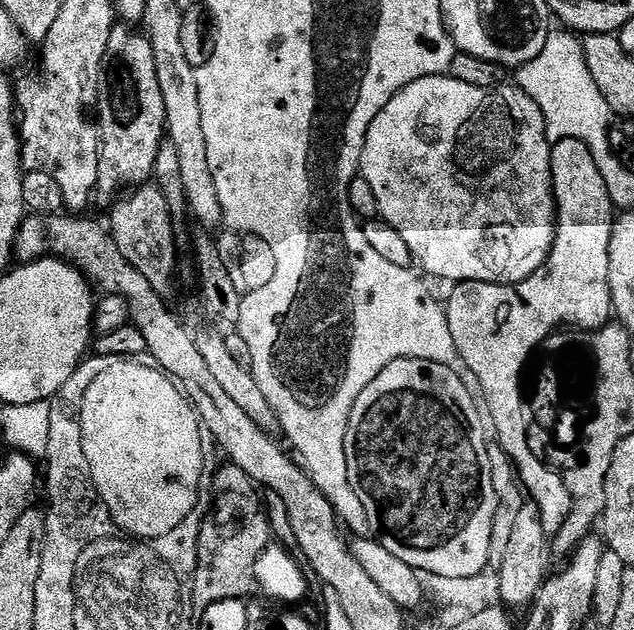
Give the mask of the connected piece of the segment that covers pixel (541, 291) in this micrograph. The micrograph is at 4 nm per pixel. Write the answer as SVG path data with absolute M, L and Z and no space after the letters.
M560 140L550 149L550 169L552 170L552 186L554 187L554 203L560 227L554 234L554 245L540 270L519 284L485 284L475 280L463 280L455 283L450 292L450 301L445 301L446 321L448 330L452 330L452 342L456 342L458 359L472 375L478 379L482 392L486 395L488 420L494 423L497 443L509 454L516 469L517 479L521 487L528 493L529 499L540 510L540 522L544 526L547 537L554 537L564 526L568 514L572 510L572 498L568 494L568 486L560 482L530 452L526 452L524 441L525 419L518 413L522 400L518 400L518 368L522 368L522 360L526 360L526 352L534 348L537 340L542 340L554 324L565 320L574 320L577 324L609 324L612 320L610 303L610 283L608 282L608 246L612 238L612 230L616 219L616 209L608 198L608 186L604 186L604 178L600 178L600 170L596 170L596 158L590 156L588 146L579 140Z

